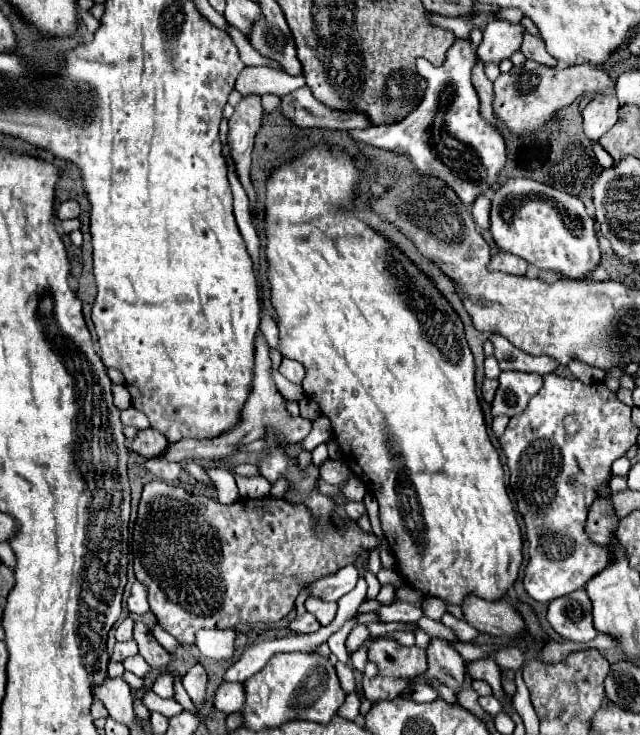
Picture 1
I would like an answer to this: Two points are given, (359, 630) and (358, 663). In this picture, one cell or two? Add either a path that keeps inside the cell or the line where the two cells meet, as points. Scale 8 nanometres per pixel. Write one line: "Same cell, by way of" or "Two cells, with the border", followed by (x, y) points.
Two cells, with the border (351, 655), (362, 646), (362, 644), (367, 640), (367, 638), (369, 638), (370, 635)

